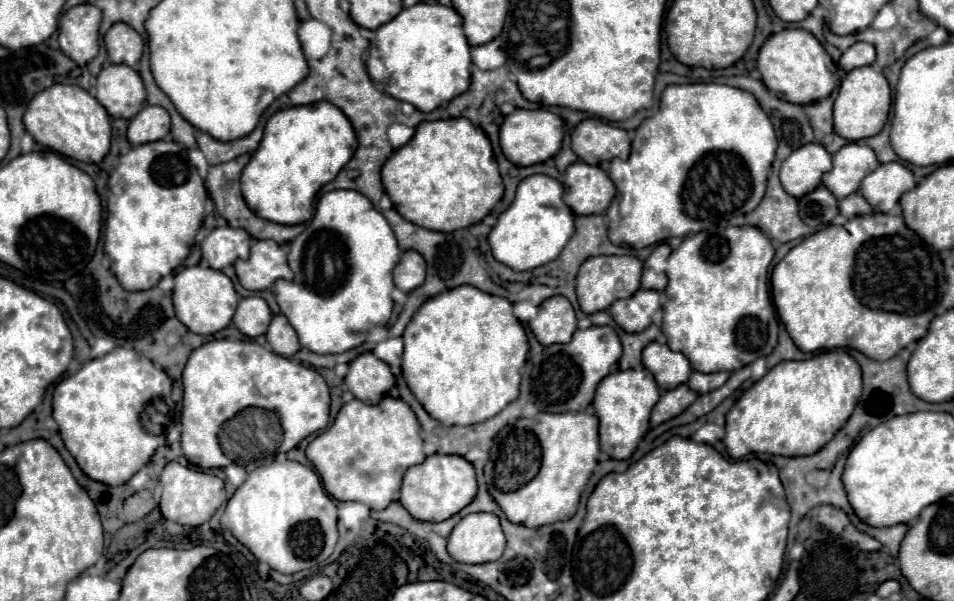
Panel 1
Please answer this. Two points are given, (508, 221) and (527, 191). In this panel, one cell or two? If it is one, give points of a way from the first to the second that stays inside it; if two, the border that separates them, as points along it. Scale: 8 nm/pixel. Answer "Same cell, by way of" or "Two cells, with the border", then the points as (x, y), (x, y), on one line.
Same cell, by way of (520, 208)

